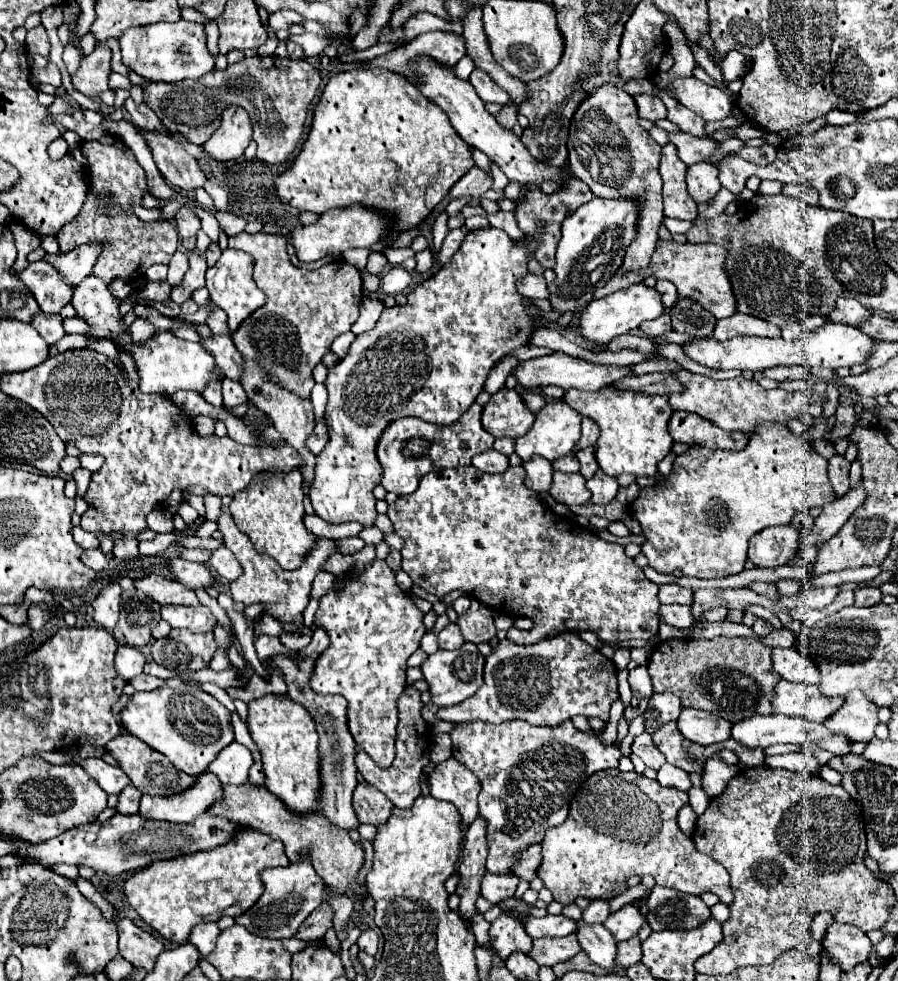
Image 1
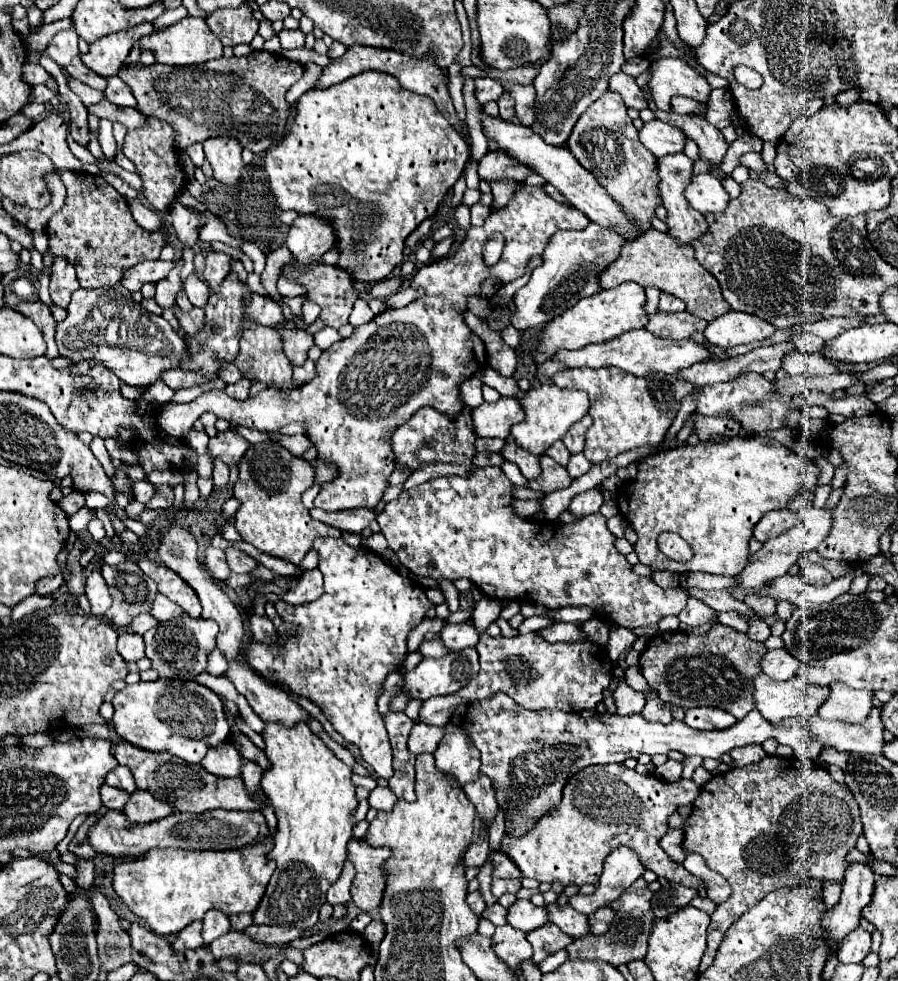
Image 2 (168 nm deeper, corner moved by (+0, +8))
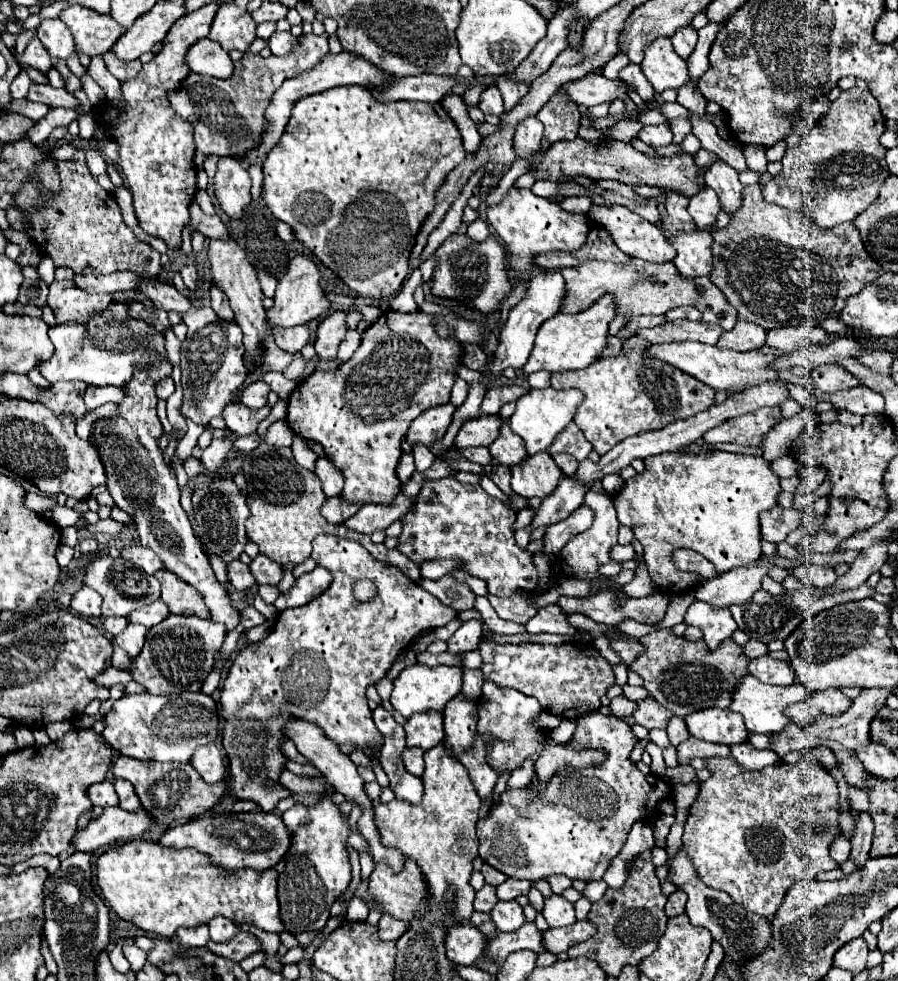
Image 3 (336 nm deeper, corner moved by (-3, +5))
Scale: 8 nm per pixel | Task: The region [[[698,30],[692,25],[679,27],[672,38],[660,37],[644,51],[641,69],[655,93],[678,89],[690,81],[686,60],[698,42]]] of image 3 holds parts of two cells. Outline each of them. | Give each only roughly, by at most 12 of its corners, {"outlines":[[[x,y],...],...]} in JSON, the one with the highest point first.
{"outlines":[[[688,24],[671,38],[674,52],[687,60],[694,51],[698,30]],[[669,37],[648,45],[640,65],[655,93],[690,81]]]}

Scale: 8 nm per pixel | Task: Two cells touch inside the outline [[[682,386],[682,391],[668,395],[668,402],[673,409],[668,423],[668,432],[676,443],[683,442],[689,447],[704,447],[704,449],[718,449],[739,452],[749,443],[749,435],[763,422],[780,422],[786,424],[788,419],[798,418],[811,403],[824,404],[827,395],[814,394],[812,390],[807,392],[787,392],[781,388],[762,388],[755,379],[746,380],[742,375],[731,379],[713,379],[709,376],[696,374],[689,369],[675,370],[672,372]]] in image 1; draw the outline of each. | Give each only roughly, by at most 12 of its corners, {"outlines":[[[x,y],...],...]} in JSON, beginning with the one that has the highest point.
{"outlines":[[[672,372],[673,411],[751,435],[827,395],[762,388],[742,375]],[[675,410],[676,443],[739,452],[749,443],[695,412]]]}

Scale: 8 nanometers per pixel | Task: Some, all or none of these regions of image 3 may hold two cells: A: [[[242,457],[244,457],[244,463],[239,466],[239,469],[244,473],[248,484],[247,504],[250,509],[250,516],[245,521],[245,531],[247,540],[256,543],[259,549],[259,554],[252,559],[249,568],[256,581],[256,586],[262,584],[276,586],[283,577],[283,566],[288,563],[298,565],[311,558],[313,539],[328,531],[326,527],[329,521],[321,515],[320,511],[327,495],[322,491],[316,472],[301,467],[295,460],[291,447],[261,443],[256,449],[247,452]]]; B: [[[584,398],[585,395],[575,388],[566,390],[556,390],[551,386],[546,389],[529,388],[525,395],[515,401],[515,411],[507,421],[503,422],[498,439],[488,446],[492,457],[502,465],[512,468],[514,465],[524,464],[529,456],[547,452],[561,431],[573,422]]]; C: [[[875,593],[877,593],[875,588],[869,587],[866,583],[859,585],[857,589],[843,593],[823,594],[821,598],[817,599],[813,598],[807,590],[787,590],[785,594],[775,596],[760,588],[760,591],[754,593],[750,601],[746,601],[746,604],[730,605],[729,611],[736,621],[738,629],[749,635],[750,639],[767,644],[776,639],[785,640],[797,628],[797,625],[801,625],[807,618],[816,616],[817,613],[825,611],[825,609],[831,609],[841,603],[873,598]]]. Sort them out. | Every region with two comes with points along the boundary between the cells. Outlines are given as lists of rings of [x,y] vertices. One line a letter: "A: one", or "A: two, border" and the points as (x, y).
A: two, border (259, 554), (265, 554), (282, 566)
B: two, border (507, 421), (508, 426), (521, 438), (525, 445), (525, 451), (529, 455)
C: one

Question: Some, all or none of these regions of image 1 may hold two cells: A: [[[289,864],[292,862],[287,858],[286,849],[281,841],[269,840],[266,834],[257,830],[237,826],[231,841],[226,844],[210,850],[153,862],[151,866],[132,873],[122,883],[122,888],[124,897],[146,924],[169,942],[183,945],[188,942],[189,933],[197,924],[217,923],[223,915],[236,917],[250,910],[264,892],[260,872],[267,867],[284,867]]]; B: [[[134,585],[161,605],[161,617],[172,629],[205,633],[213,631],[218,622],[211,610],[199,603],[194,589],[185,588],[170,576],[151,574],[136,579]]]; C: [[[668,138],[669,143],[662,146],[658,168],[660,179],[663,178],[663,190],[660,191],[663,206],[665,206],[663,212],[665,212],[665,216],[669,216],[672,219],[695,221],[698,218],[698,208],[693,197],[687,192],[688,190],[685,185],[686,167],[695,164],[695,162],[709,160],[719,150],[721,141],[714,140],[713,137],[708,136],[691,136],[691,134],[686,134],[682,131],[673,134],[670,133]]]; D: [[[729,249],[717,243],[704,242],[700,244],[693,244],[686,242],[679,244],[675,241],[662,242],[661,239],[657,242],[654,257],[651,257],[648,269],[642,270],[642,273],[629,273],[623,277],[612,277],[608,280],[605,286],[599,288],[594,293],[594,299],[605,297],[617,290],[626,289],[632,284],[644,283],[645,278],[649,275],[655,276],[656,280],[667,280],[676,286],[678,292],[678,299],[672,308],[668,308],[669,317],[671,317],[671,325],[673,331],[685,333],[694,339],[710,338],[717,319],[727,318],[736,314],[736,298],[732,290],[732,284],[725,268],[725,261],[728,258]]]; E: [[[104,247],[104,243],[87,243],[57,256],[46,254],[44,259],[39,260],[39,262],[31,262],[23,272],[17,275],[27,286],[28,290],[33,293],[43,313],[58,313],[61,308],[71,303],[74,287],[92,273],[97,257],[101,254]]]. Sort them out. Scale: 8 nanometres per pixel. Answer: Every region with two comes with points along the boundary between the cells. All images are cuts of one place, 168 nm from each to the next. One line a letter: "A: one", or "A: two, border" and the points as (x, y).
A: one
B: two, border (200, 604), (195, 606), (166, 604), (162, 607)
C: two, border (669, 142), (675, 147), (678, 156), (687, 165)
D: two, border (678, 297), (688, 297), (700, 303), (718, 318)
E: two, border (44, 259), (58, 269), (74, 286)

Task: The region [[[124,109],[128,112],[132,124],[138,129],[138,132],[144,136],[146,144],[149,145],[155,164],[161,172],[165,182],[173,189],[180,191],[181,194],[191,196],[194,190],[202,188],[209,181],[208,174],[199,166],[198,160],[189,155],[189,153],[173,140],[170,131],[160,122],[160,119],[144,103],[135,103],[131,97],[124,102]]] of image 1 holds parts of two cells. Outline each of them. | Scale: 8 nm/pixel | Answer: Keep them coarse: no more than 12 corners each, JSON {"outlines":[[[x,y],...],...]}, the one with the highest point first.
{"outlines":[[[124,102],[132,124],[148,133],[171,135],[144,103]],[[137,129],[161,176],[191,196],[208,174],[172,135]]]}

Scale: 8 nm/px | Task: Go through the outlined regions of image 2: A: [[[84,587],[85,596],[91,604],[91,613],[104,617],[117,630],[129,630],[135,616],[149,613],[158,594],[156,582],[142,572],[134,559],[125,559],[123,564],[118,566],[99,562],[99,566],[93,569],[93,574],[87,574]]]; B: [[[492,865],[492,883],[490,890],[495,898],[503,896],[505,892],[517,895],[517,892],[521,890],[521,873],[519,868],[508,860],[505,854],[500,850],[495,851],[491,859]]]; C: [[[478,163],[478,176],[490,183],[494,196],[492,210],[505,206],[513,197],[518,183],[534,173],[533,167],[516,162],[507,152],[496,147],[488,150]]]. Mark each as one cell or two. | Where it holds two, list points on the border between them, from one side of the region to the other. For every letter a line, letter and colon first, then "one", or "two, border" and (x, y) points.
A: two, border (97, 569), (107, 586), (107, 592), (111, 599), (110, 605), (104, 612), (104, 616)
B: two, border (492, 879), (495, 877), (520, 879)
C: two, border (490, 183), (494, 179), (501, 178), (512, 178), (517, 183)

